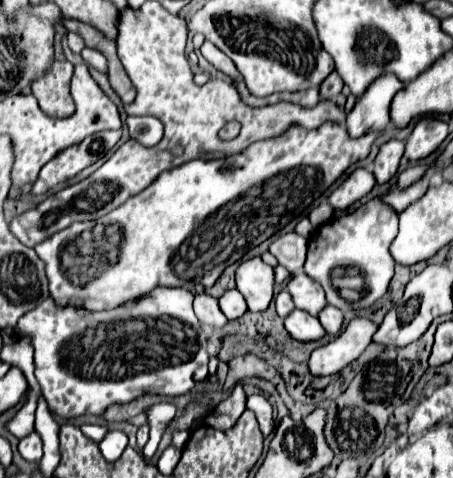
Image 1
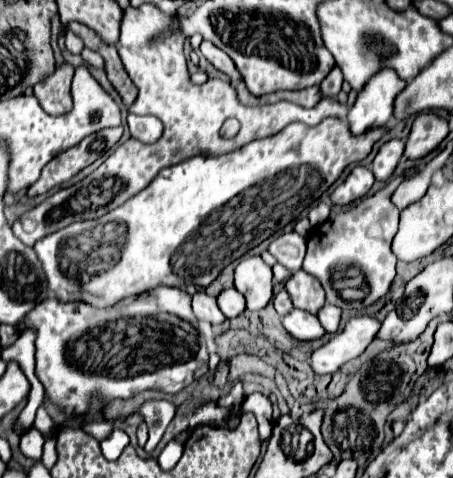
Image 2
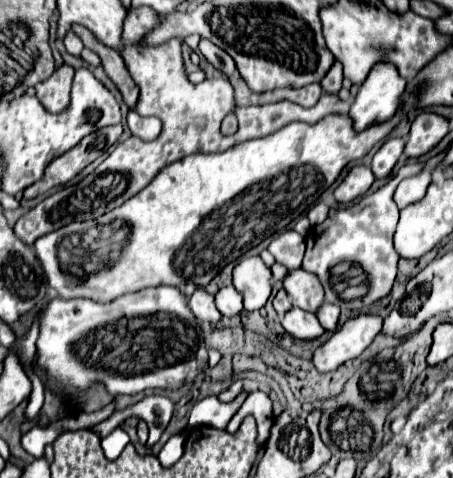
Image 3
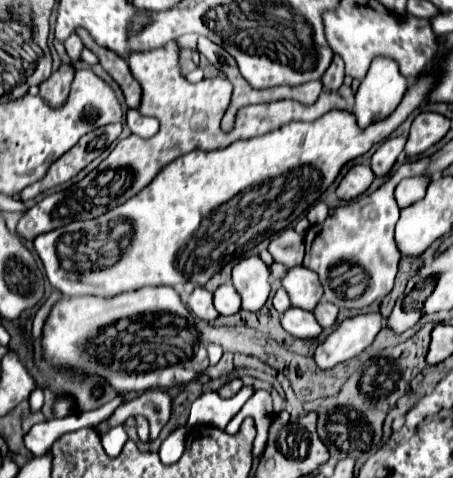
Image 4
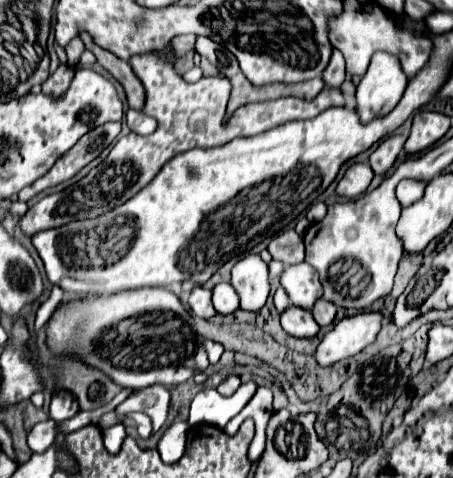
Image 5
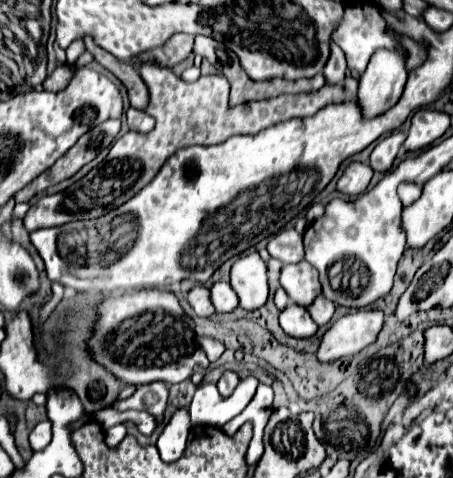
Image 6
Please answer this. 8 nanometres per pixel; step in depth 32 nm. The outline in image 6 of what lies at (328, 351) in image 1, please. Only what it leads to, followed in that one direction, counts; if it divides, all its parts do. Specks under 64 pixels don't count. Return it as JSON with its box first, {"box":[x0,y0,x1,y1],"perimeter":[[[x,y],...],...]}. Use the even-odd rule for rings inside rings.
{"box":[316,310,384,362],"perimeter":[[[358,310],[338,318],[332,328],[324,334],[320,348],[316,352],[318,360],[332,362],[360,352],[372,344],[382,330],[384,312],[382,310]]]}

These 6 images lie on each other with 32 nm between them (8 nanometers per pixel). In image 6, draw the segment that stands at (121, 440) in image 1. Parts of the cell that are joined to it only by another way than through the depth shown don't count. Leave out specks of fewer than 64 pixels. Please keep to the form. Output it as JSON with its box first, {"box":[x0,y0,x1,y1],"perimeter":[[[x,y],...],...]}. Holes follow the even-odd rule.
{"box":[106,424,126,448],"perimeter":[[[116,424],[116,426],[112,426],[112,428],[106,430],[106,444],[108,444],[110,448],[114,448],[114,446],[120,444],[120,440],[122,440],[124,436],[126,436],[126,426],[124,426],[124,424]]]}

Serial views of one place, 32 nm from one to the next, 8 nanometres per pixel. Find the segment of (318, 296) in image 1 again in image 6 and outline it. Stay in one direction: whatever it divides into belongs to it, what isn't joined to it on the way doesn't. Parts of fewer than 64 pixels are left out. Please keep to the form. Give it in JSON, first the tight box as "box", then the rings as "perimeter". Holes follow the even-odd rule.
{"box":[280,260,322,306],"perimeter":[[[300,260],[296,264],[286,264],[280,272],[280,286],[288,292],[290,300],[300,306],[312,304],[312,300],[322,294],[318,272],[306,260]]]}

